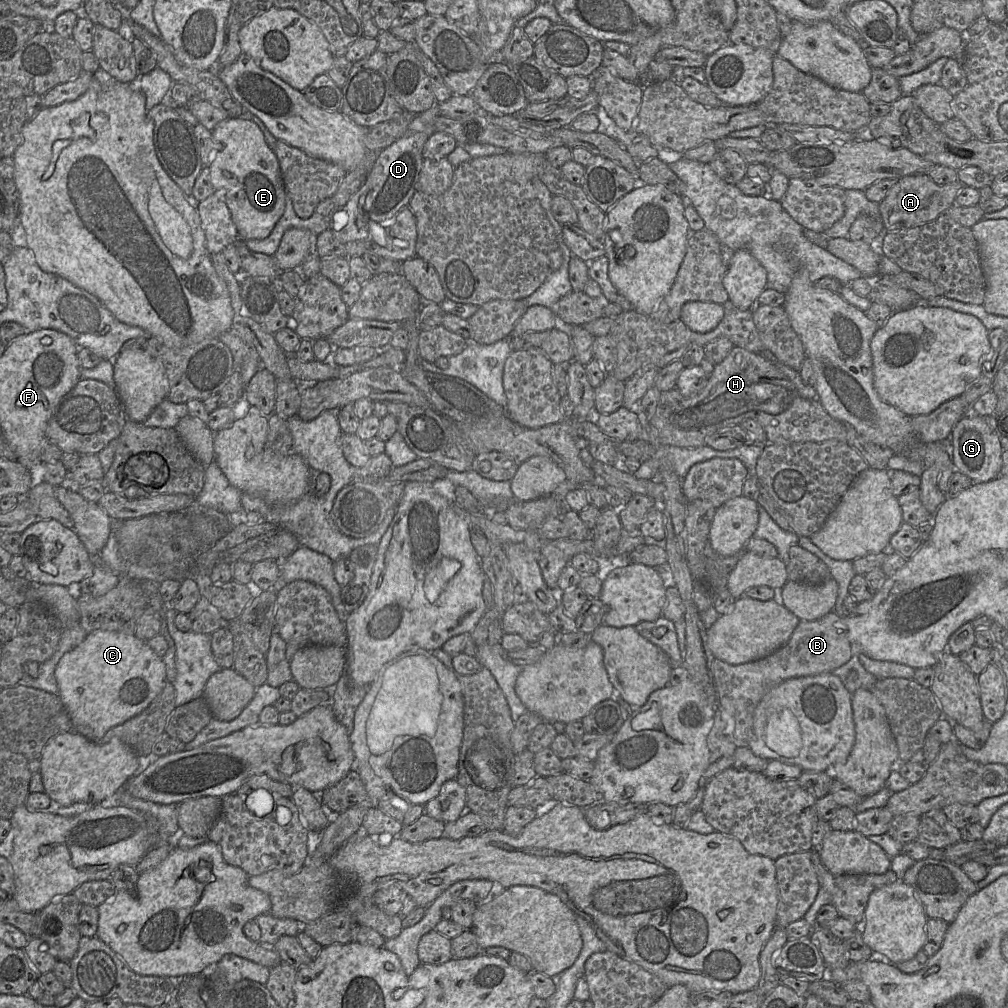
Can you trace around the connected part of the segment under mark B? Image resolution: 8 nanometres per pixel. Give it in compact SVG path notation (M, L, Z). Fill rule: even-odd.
M833 610L816 620L800 620L786 644L767 657L756 661L732 665L714 658L712 662L712 670L717 691L717 707L721 711L725 722L725 735L731 739L736 747L748 747L753 734L755 709L762 698L773 687L791 678L832 673L833 670L839 668L850 660L852 657L852 649L851 643L847 637L847 627L844 621L847 614L848 613L839 616Z

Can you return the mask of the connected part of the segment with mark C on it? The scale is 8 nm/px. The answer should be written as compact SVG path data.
M97 630L63 655L56 665L58 695L65 706L73 730L99 742L106 732L138 715L162 691L166 668L147 641L134 634Z

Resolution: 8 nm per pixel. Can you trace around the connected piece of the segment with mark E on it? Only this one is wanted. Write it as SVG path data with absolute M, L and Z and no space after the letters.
M229 117L217 124L211 132L213 139L223 145L223 149L215 155L208 166L211 184L215 190L225 190L226 203L240 240L246 242L250 239L267 238L285 210L286 190L277 156L267 145L261 129L245 118Z

